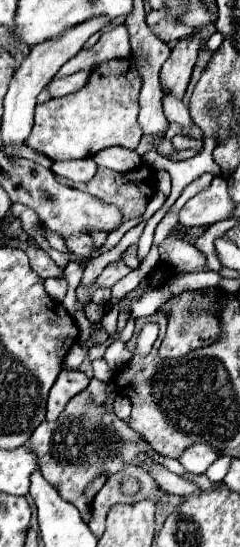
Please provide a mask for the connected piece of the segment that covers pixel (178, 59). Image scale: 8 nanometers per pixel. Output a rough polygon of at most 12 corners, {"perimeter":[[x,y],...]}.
{"perimeter":[[215,22],[181,38],[161,68],[161,86],[183,98]]}

